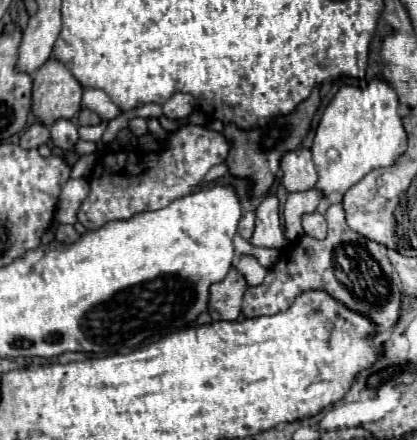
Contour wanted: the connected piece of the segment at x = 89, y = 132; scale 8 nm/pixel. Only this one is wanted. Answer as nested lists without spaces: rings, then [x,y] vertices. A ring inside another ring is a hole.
[[[105,122],[99,126],[83,126],[83,128],[79,128],[79,136],[81,136],[81,140],[99,142],[103,136],[103,130],[105,130]]]

